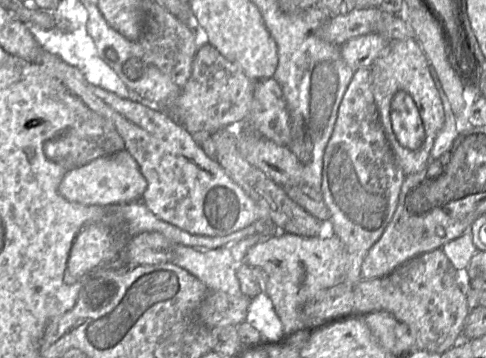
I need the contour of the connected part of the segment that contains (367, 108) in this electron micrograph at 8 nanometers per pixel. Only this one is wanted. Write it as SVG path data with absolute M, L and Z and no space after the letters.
M371 68L355 71L323 155L321 191L330 218L322 222L327 231L330 229L329 234L337 236L345 247L348 260L342 283L350 286L362 280L362 262L391 221L405 179L382 126L372 92L372 80Z

